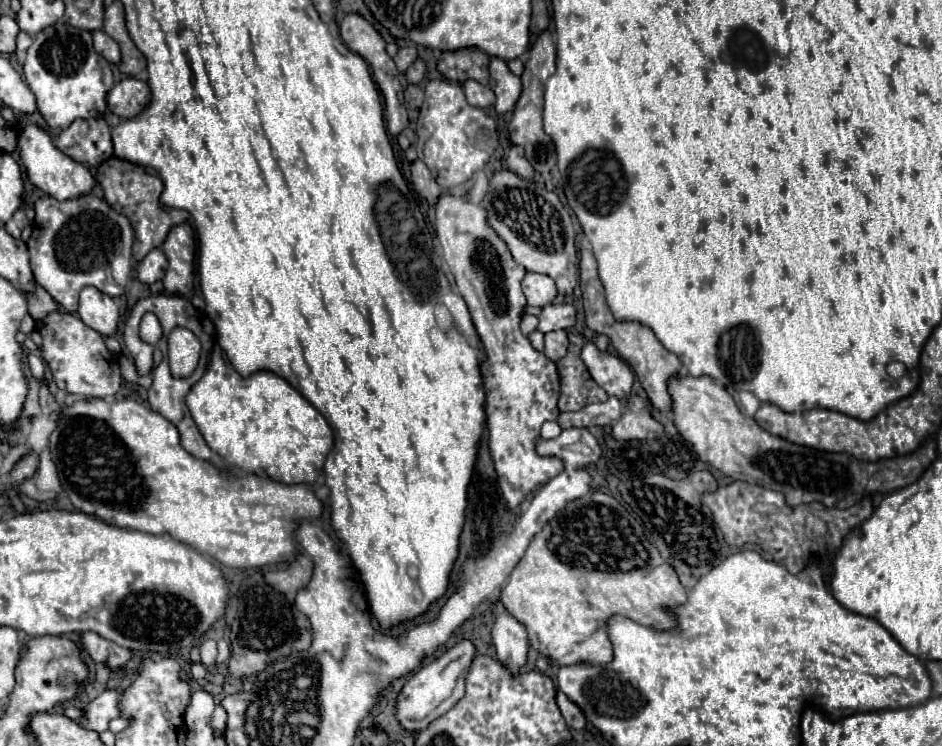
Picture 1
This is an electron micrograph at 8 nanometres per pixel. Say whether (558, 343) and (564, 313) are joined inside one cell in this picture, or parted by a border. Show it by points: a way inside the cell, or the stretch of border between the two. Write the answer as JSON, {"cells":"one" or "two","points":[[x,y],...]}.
{"cells":"two","points":[[544,334],[549,333],[550,331],[566,330]]}

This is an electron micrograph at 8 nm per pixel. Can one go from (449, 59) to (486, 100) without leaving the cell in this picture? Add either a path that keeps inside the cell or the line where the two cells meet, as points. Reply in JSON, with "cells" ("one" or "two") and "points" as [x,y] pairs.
{"cells":"two","points":[[463,84],[466,83],[466,81],[474,80],[479,81],[482,85],[489,86]]}

